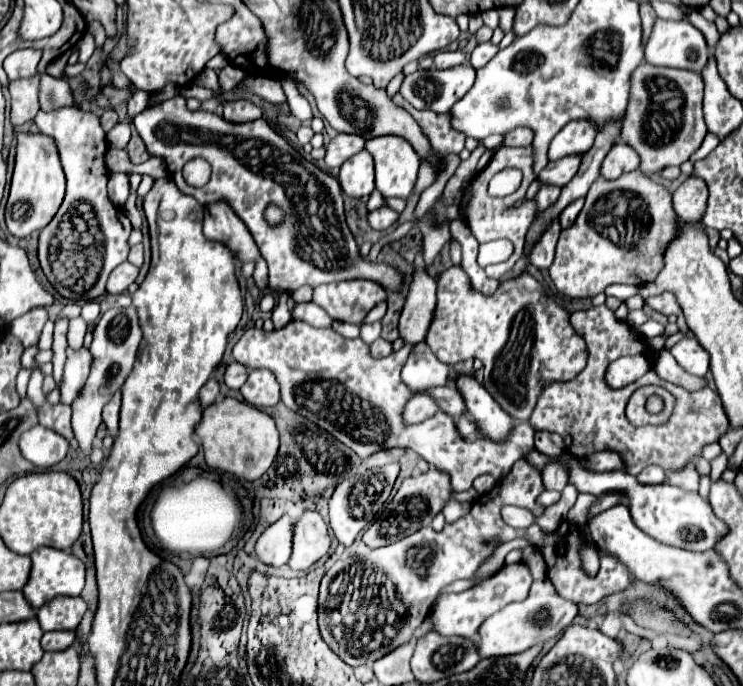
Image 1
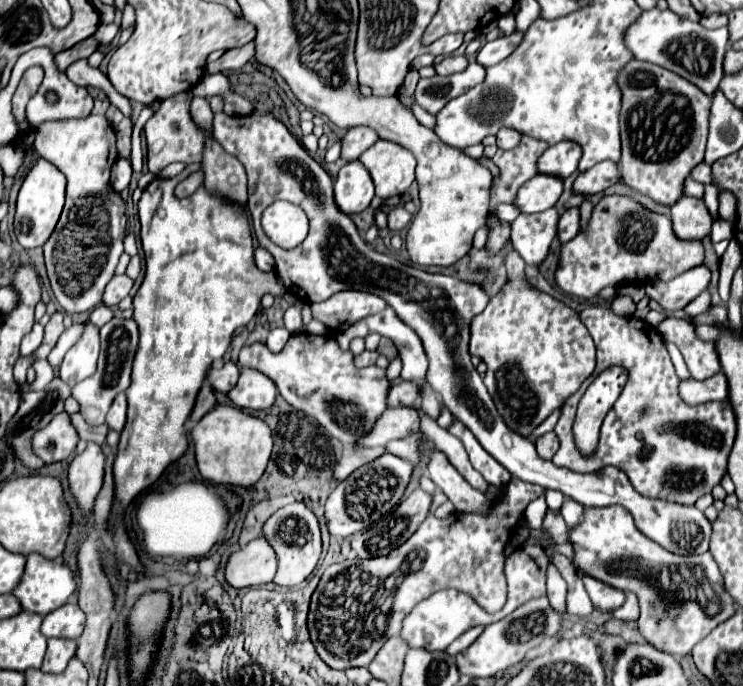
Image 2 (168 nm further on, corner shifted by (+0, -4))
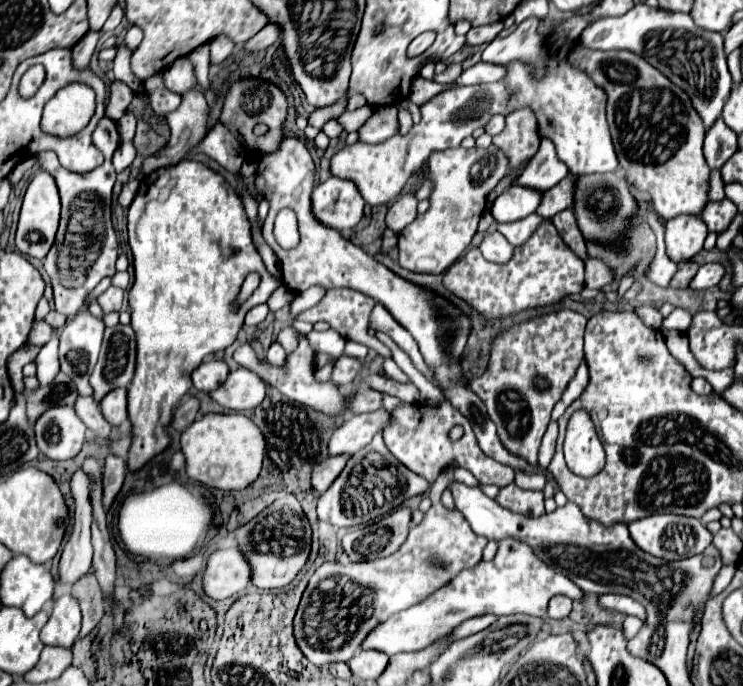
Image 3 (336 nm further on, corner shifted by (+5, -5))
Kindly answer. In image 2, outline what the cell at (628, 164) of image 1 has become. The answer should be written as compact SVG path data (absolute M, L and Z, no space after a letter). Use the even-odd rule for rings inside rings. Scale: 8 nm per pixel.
M603 161L595 167L591 167L585 173L579 173L573 183L573 193L581 197L589 197L595 193L603 193L607 187L615 185L619 179L619 167L611 161Z

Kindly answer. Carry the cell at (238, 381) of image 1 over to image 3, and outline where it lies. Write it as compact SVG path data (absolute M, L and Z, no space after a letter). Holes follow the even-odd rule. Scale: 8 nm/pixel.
M212 360L212 362L204 362L200 364L194 372L192 372L192 382L198 390L204 392L212 392L216 390L222 382L226 382L228 378L228 364L222 360Z

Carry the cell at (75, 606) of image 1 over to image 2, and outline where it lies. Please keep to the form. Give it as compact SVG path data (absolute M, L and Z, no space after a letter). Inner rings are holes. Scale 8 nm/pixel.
M75 601L61 605L59 609L45 615L41 633L45 637L63 637L63 639L77 639L83 633L85 613L79 609Z

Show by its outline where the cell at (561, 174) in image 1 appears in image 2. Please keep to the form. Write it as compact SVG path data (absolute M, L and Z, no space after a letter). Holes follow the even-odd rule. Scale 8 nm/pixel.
M535 175L519 189L513 205L521 213L541 213L557 203L561 191L563 191L563 181L547 175Z

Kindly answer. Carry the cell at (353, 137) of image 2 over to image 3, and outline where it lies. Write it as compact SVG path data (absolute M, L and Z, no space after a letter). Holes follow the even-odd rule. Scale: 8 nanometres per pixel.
M394 106L376 108L374 114L360 126L358 142L364 144L378 144L392 138L398 130L398 110Z

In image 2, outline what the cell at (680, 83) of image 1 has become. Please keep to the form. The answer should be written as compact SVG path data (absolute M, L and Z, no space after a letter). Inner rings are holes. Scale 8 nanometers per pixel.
M633 59L617 77L623 105L621 127L621 177L623 181L661 205L675 205L691 169L703 161L711 99L687 79L659 65Z

